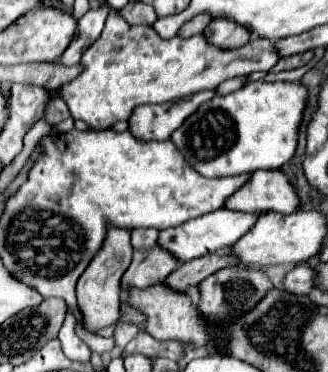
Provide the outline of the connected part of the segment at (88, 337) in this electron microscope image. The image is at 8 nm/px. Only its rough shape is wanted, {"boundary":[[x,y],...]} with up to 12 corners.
{"boundary":[[80,324],[75,332],[100,355],[115,345],[113,338],[91,334]]}

